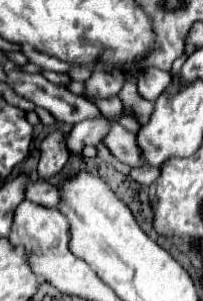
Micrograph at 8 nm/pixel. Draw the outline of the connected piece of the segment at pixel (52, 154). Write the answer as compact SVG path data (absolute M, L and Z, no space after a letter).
M61 131L49 133L41 143L41 159L37 165L39 179L49 179L57 175L63 169L63 165L67 163L67 159L69 159L69 153L65 151L63 133Z

